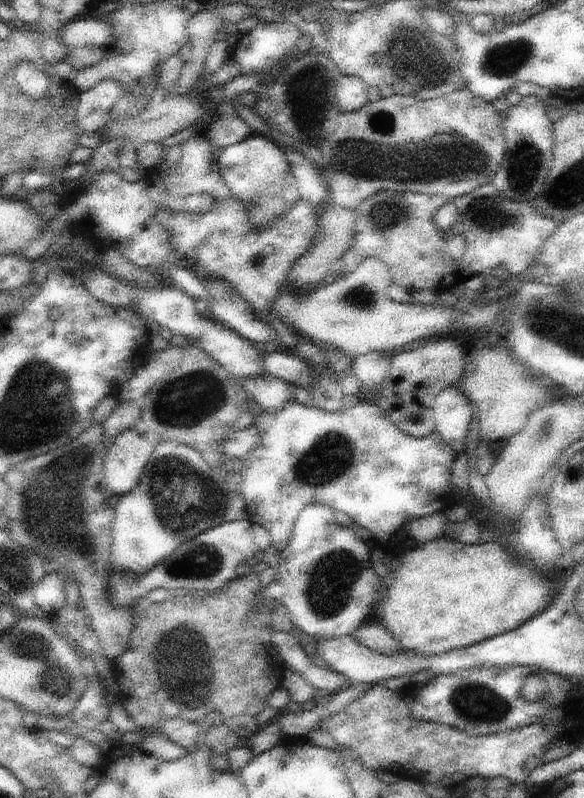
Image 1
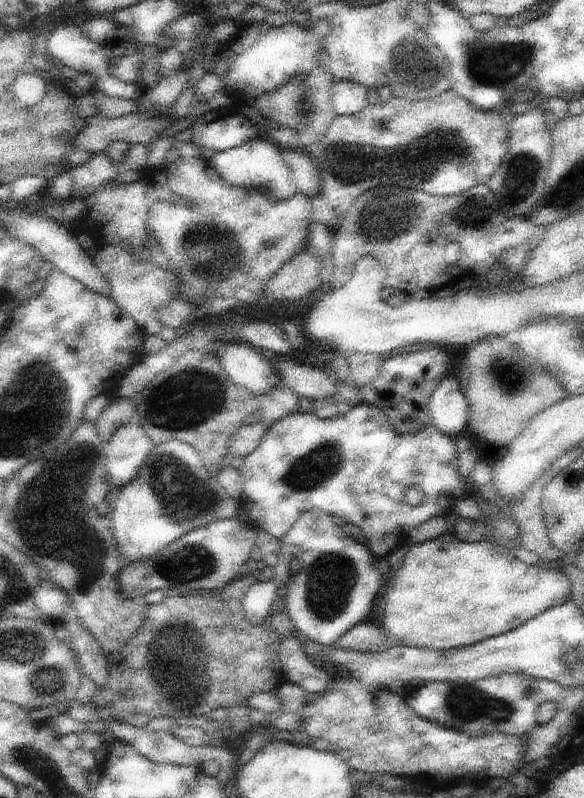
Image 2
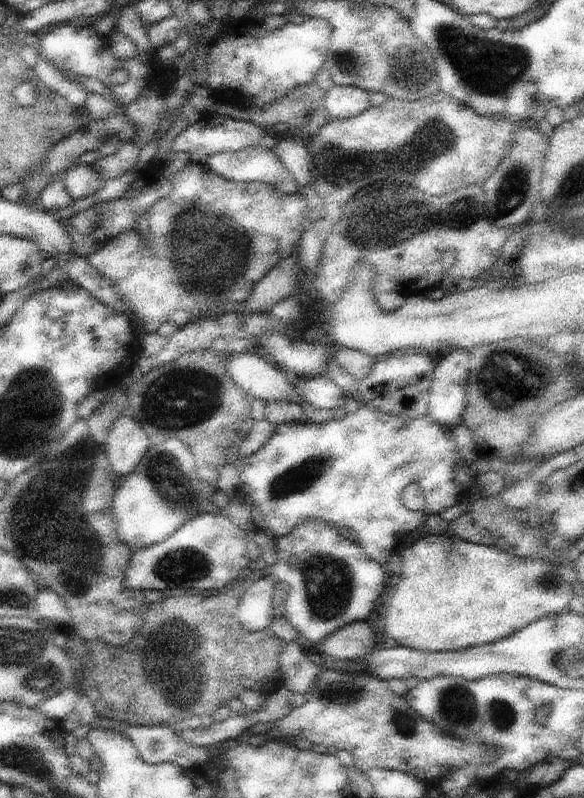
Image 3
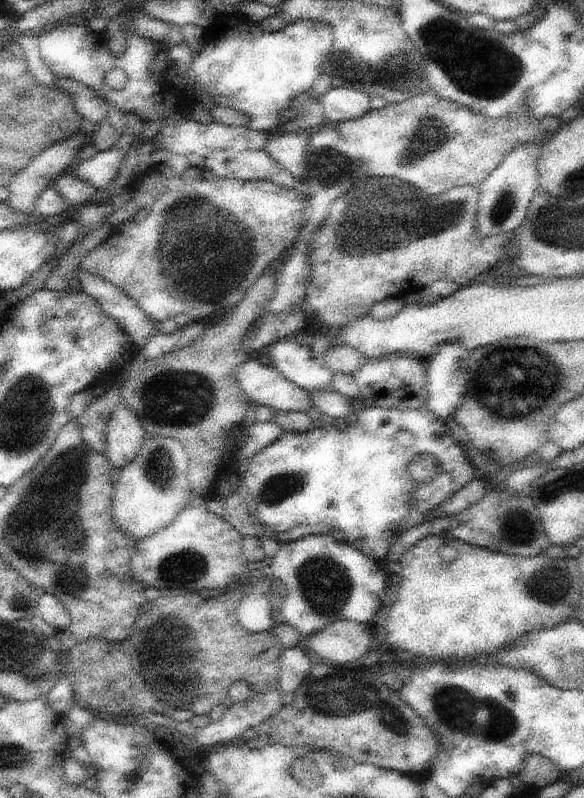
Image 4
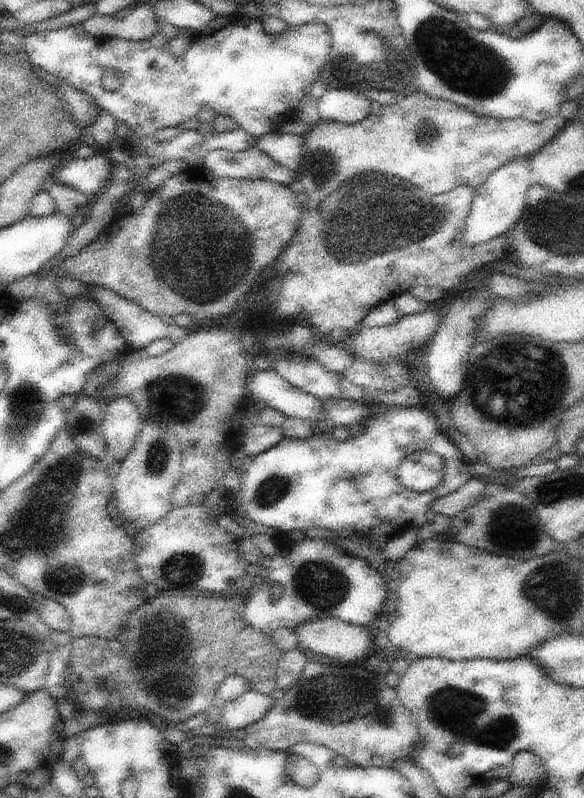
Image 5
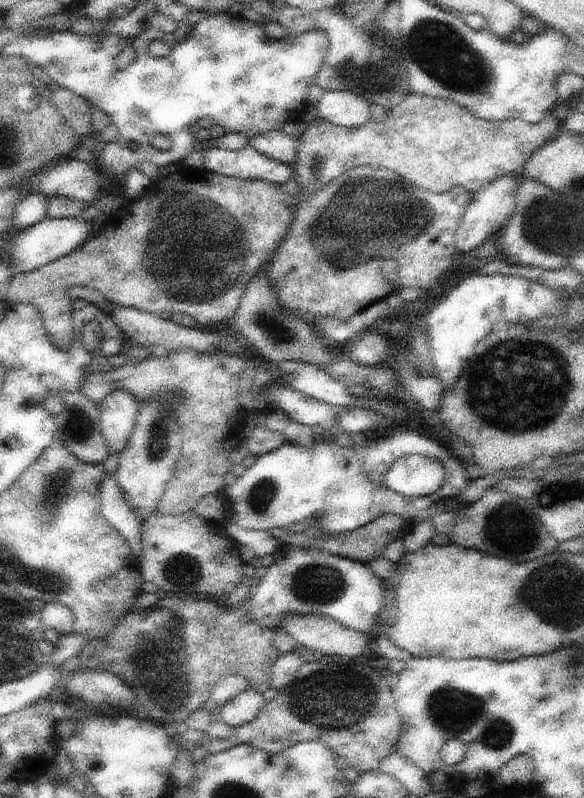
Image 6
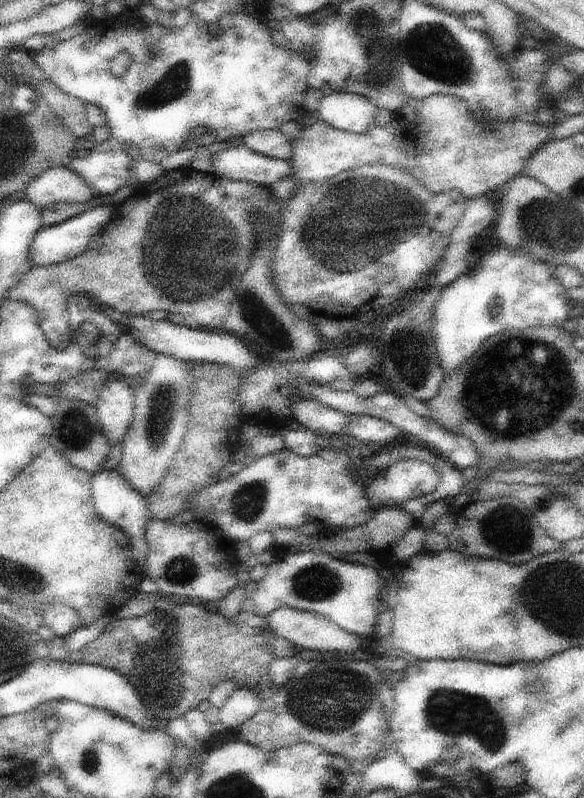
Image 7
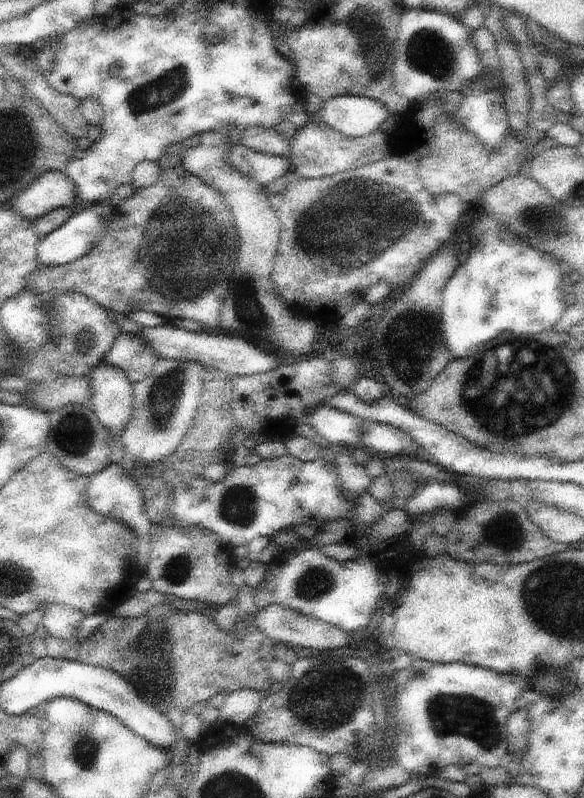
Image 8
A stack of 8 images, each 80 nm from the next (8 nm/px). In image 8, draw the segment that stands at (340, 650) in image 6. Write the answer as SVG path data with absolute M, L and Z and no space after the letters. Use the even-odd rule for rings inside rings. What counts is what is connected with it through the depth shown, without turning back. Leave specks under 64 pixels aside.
M270 605L256 611L258 626L270 638L278 643L284 643L288 647L304 646L304 648L316 648L320 651L324 649L339 649L354 642L351 633L331 625L329 622L316 617L300 614L297 610L282 606Z

